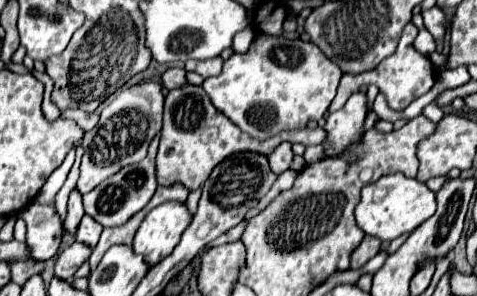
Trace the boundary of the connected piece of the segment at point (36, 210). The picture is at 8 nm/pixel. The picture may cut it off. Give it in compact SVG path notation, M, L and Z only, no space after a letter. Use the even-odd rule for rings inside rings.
M32 202L20 212L20 218L26 222L28 256L34 260L50 260L56 256L62 240L62 220L56 208Z

